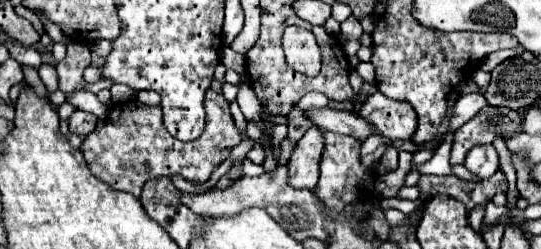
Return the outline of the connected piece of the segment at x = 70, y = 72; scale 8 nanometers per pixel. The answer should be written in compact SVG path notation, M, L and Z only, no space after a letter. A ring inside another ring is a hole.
M71 42L69 44L69 52L67 52L67 58L57 64L59 82L61 82L65 94L73 94L77 90L89 90L89 92L97 94L99 90L109 89L112 86L113 82L105 78L101 78L95 84L85 82L83 80L83 70L89 64L91 64L89 46L87 44L79 44L79 42Z

